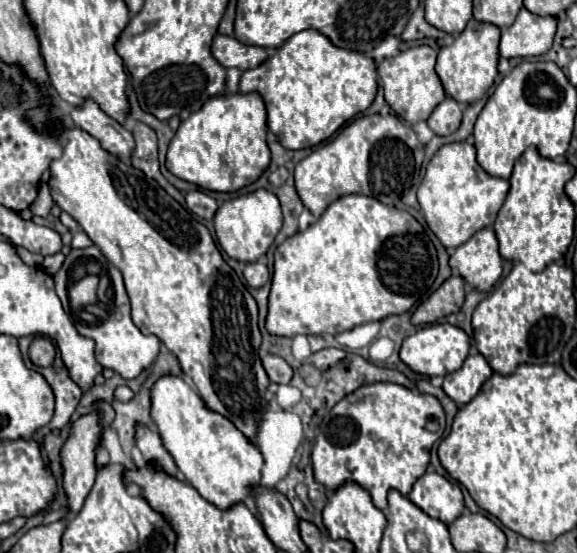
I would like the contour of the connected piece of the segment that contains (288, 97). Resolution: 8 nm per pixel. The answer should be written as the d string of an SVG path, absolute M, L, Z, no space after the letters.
M306 29L292 35L262 65L244 71L240 77L240 91L258 91L262 95L268 111L268 129L286 149L306 149L330 139L346 121L372 105L378 91L378 69L372 57L350 49L340 49L332 45L332 41L328 41L328 37L324 37L320 31Z

